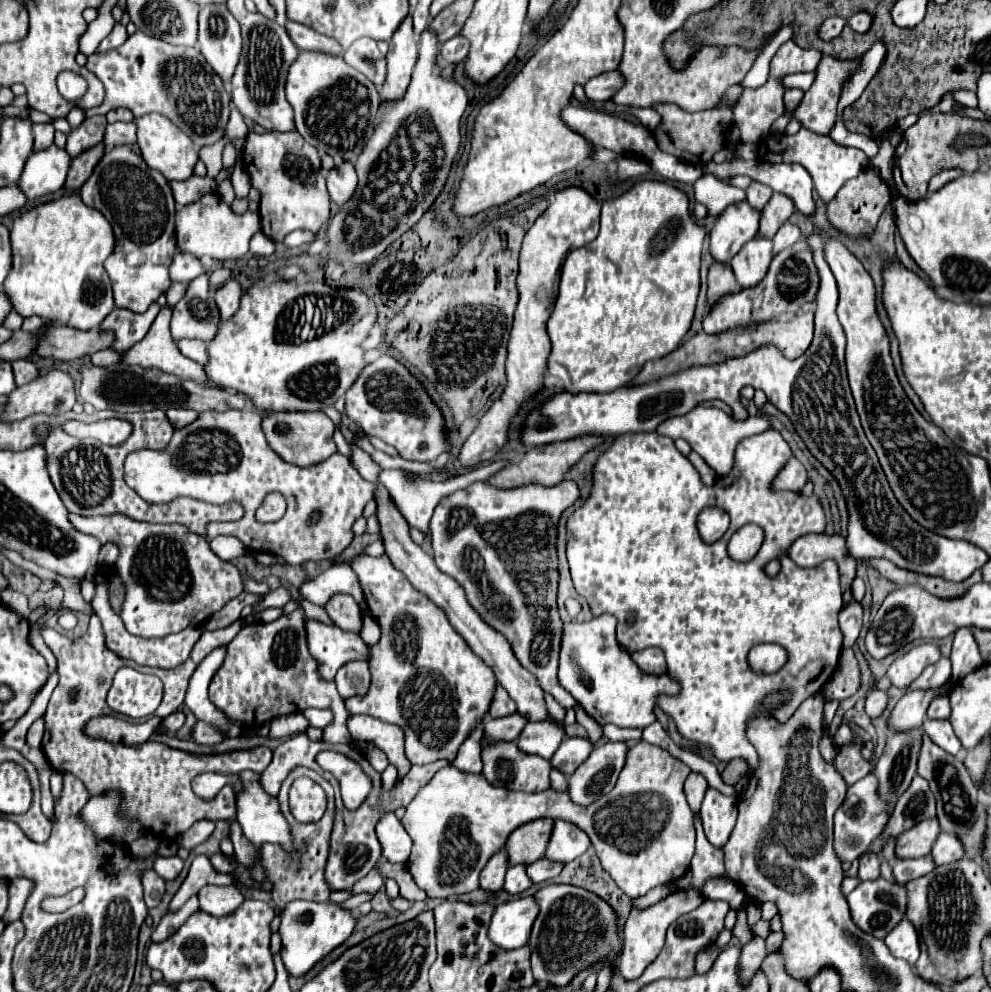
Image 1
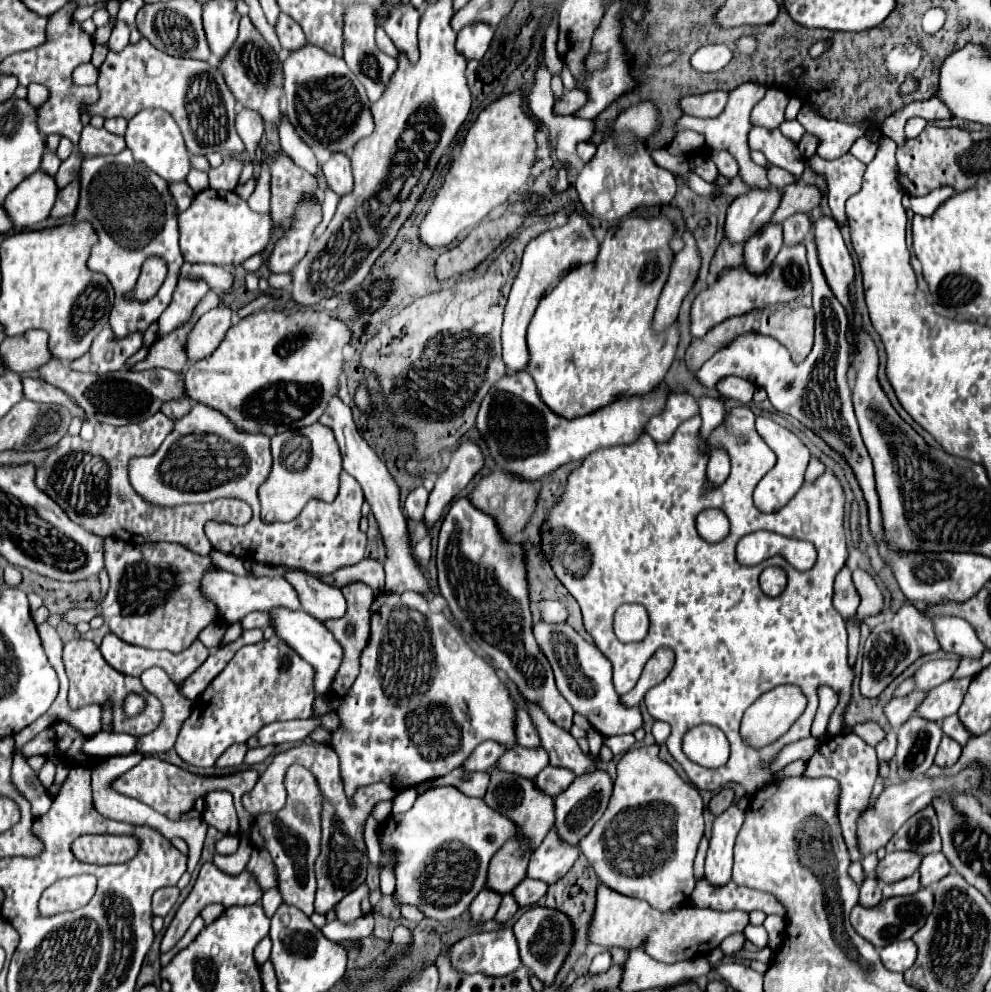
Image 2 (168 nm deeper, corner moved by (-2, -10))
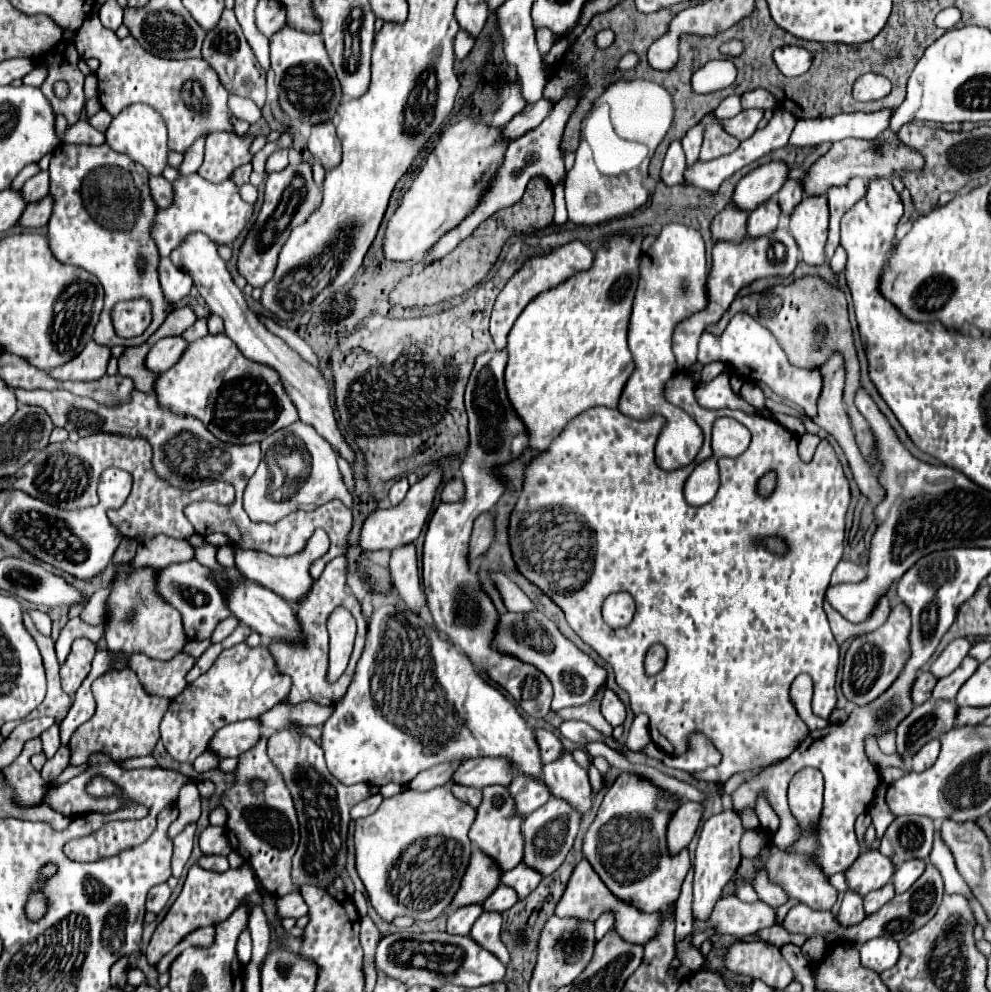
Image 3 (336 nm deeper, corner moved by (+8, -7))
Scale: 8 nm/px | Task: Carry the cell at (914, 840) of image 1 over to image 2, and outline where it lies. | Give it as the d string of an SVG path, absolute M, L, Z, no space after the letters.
M896 851L886 853L876 867L876 879L882 883L894 883L904 877L910 877L920 867L920 855L914 851Z

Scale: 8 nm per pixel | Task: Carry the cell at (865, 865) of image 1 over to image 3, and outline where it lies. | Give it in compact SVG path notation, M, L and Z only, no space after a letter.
M848 890L844 894L844 900L842 900L842 906L840 906L840 912L838 912L838 920L842 920L842 924L858 924L858 920L864 920L864 898L854 892L854 890Z

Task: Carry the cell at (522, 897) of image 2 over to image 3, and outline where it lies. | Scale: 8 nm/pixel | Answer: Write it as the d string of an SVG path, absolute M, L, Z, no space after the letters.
M500 884L500 886L488 896L488 900L484 900L484 910L504 912L504 910L512 908L516 902L518 902L518 894L514 892L514 888Z

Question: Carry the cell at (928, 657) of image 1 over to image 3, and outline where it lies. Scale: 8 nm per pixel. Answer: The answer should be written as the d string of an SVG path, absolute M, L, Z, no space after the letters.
M954 640L952 644L946 646L946 650L932 662L930 666L930 674L936 678L944 678L948 674L952 674L960 662L964 660L964 656L970 650L970 642L968 640Z

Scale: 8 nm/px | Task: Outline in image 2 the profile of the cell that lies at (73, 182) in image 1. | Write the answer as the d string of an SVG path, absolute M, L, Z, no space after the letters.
M78 181L68 183L68 187L64 187L64 189L58 193L56 203L54 203L52 211L50 211L50 217L60 219L60 217L66 217L66 215L74 215L76 205L78 205L78 193L80 193Z

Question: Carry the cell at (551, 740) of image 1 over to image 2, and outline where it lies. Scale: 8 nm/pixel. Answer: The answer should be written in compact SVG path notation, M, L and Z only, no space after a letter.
M516 745L504 751L504 755L500 755L500 759L492 769L514 773L524 779L534 779L546 765L548 765L548 753L544 749L540 751L540 749L526 749L522 745Z

